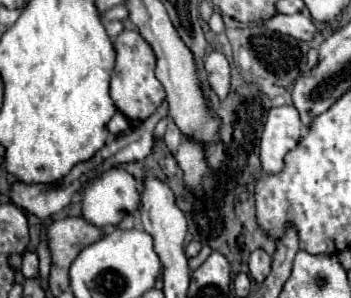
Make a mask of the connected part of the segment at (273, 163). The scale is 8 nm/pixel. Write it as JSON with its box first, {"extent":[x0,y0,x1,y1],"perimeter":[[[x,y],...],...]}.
{"extent":[260,106,302,174],"perimeter":[[[278,106],[272,108],[262,142],[260,142],[260,160],[266,174],[278,174],[284,170],[286,154],[296,148],[302,138],[302,122],[298,118],[298,110],[294,106]]]}

